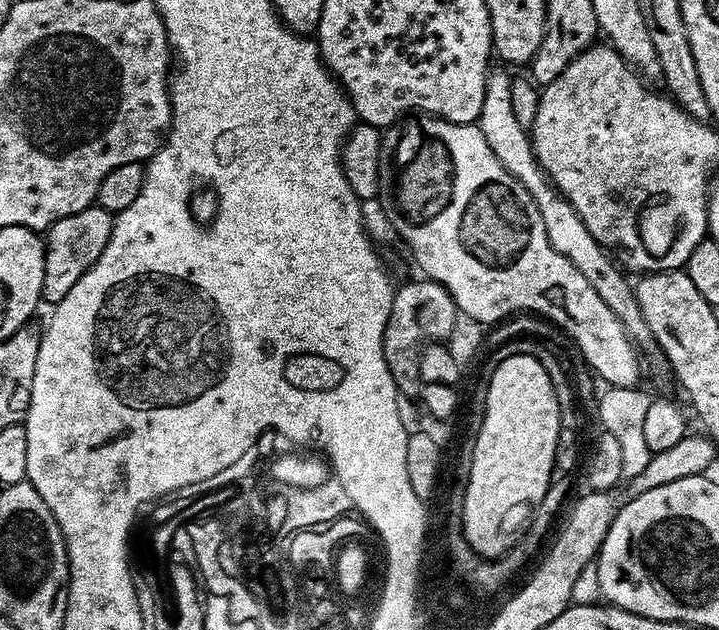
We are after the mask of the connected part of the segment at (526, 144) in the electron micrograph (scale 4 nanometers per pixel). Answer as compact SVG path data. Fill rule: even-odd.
M496 70L489 71L486 78L486 94L482 98L482 110L478 123L486 142L490 142L490 150L494 150L498 162L502 162L502 166L506 166L506 170L510 170L510 174L514 174L514 178L522 182L530 198L534 198L538 206L538 214L542 214L542 226L546 226L546 238L550 238L550 246L554 246L554 250L558 250L558 254L562 254L562 258L566 258L566 262L570 262L570 266L574 266L574 270L578 270L578 274L582 274L582 278L586 278L586 282L594 286L598 298L602 298L602 302L606 302L606 306L614 310L614 318L622 322L626 334L637 349L641 353L655 353L657 351L656 339L654 334L650 334L650 326L646 326L646 320L642 318L633 281L627 280L629 277L625 269L613 259L607 248L603 248L592 237L590 230L586 230L574 206L570 206L567 198L557 190L551 180L545 176L544 171L540 169L529 133L518 122L518 118L514 118L514 105L510 103L512 82L511 75L507 76L506 73L496 72Z

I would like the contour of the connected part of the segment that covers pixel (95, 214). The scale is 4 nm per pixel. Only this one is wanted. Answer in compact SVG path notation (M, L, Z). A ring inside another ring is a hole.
M93 206L86 210L78 210L78 214L70 214L66 218L54 221L46 229L46 243L44 245L44 273L42 286L44 287L43 299L49 300L49 305L55 306L70 294L74 282L86 274L102 258L102 250L106 250L106 242L110 242L113 213L105 208Z

